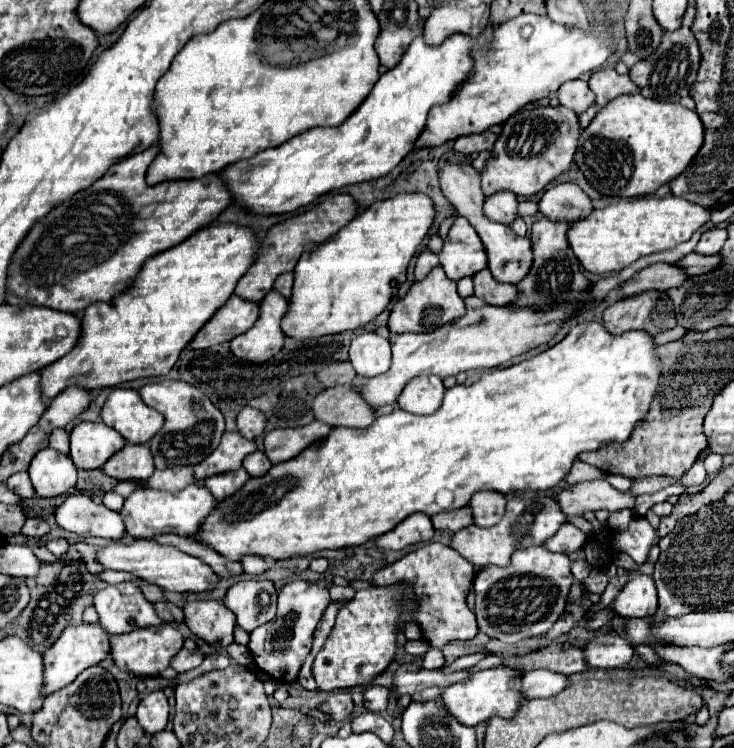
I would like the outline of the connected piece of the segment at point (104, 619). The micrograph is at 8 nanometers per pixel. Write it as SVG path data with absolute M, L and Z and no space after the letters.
M121 582L99 590L95 594L95 608L99 626L107 630L107 634L127 634L135 628L163 624L153 604L133 582Z

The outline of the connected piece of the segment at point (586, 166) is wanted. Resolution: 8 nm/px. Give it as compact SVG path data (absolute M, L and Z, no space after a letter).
M623 94L603 106L591 124L581 132L575 162L585 174L587 182L605 196L635 198L653 194L659 186L679 176L703 144L703 124L695 110L681 106L679 102L655 102L641 94Z

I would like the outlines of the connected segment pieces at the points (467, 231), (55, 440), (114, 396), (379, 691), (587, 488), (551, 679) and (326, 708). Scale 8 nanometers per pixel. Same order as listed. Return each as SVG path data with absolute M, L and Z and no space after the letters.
M455 218L439 254L439 264L455 282L465 276L475 276L479 270L487 268L487 252L467 218Z
M63 428L53 430L51 438L49 438L49 446L61 454L69 454L69 434Z
M115 388L109 394L101 418L131 444L149 442L163 426L163 416L143 404L137 390L129 388Z
M369 686L363 692L363 706L371 712L383 712L387 708L387 696L389 690L383 686Z
M591 480L591 482L579 482L575 486L569 486L561 490L555 496L555 502L563 510L563 514L585 514L585 512L597 512L607 508L609 512L615 510L635 510L635 496L629 492L621 494L615 490L607 480Z
M533 670L523 676L523 692L531 698L549 698L561 692L569 684L565 674L557 674L551 670Z
M347 690L331 692L329 698L323 704L319 704L319 712L331 716L337 722L349 720L349 716L353 714L353 700L350 692Z

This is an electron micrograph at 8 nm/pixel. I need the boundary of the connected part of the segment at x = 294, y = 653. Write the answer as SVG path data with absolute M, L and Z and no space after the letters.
M295 580L295 582L287 584L279 592L275 620L271 620L251 632L251 640L249 640L247 648L251 650L255 664L263 672L267 672L273 680L295 682L305 656L311 652L313 632L327 606L329 606L327 588L321 588L321 586L317 586L313 582L305 582L305 580Z

